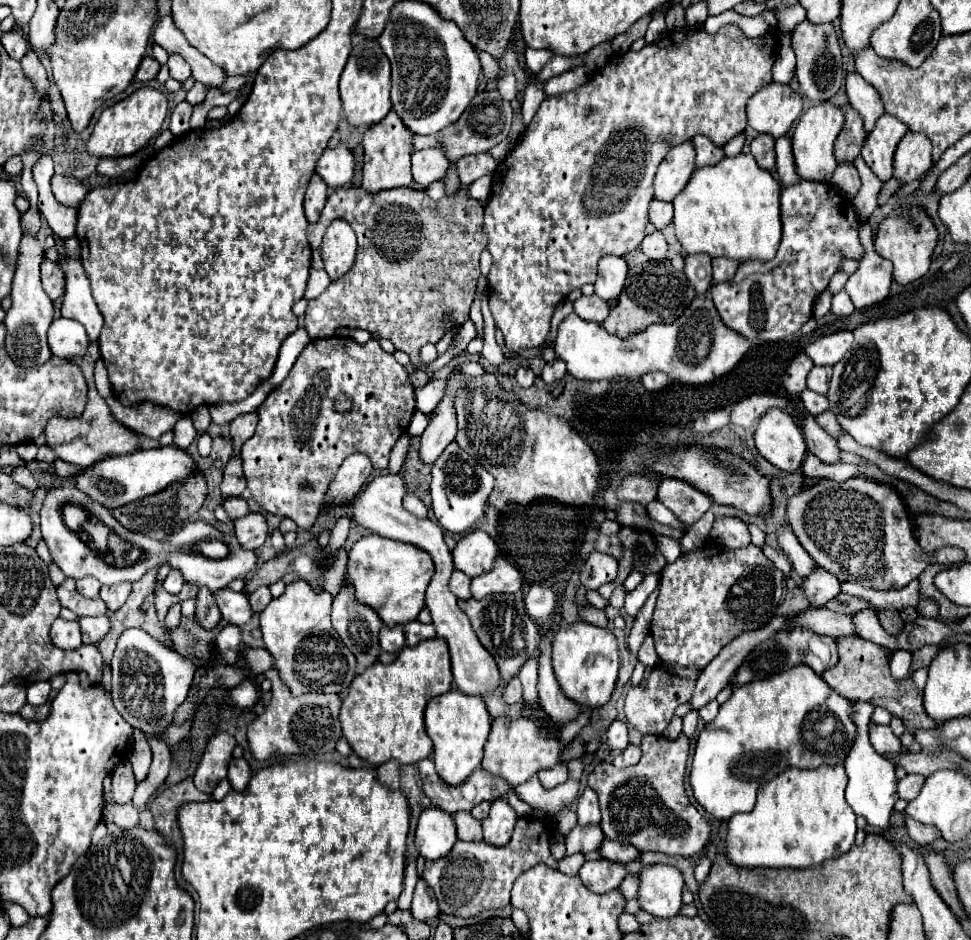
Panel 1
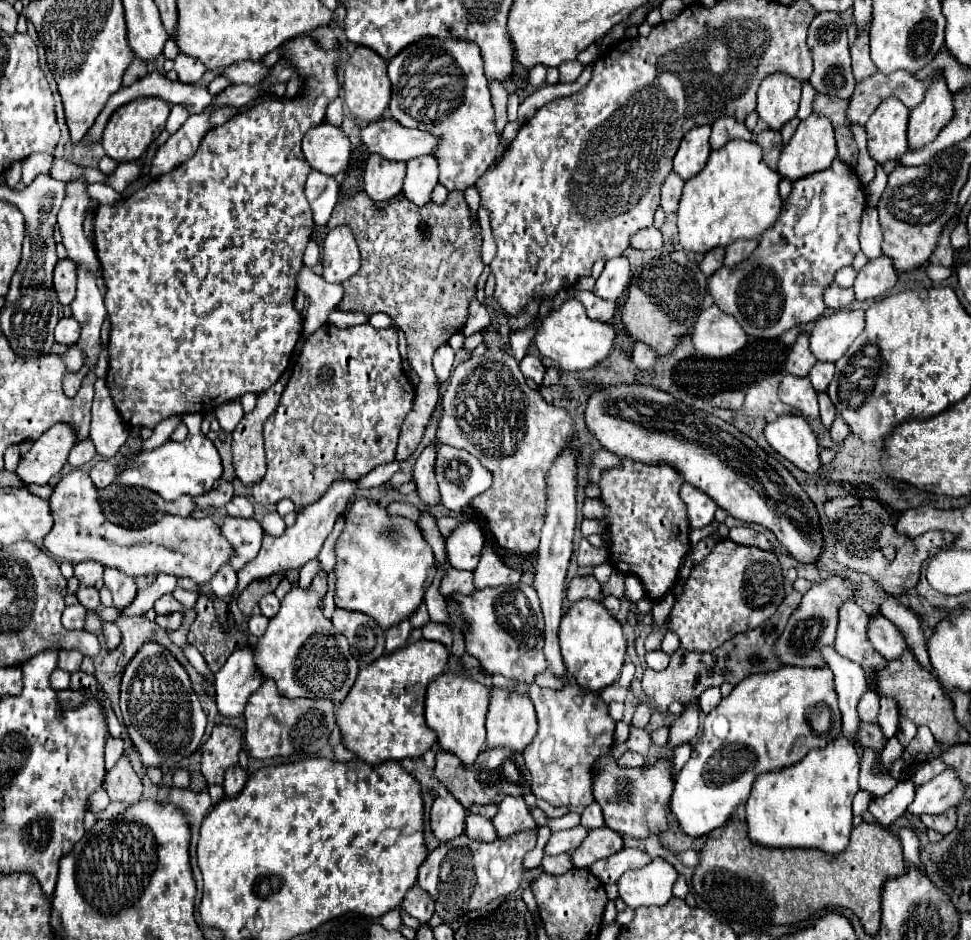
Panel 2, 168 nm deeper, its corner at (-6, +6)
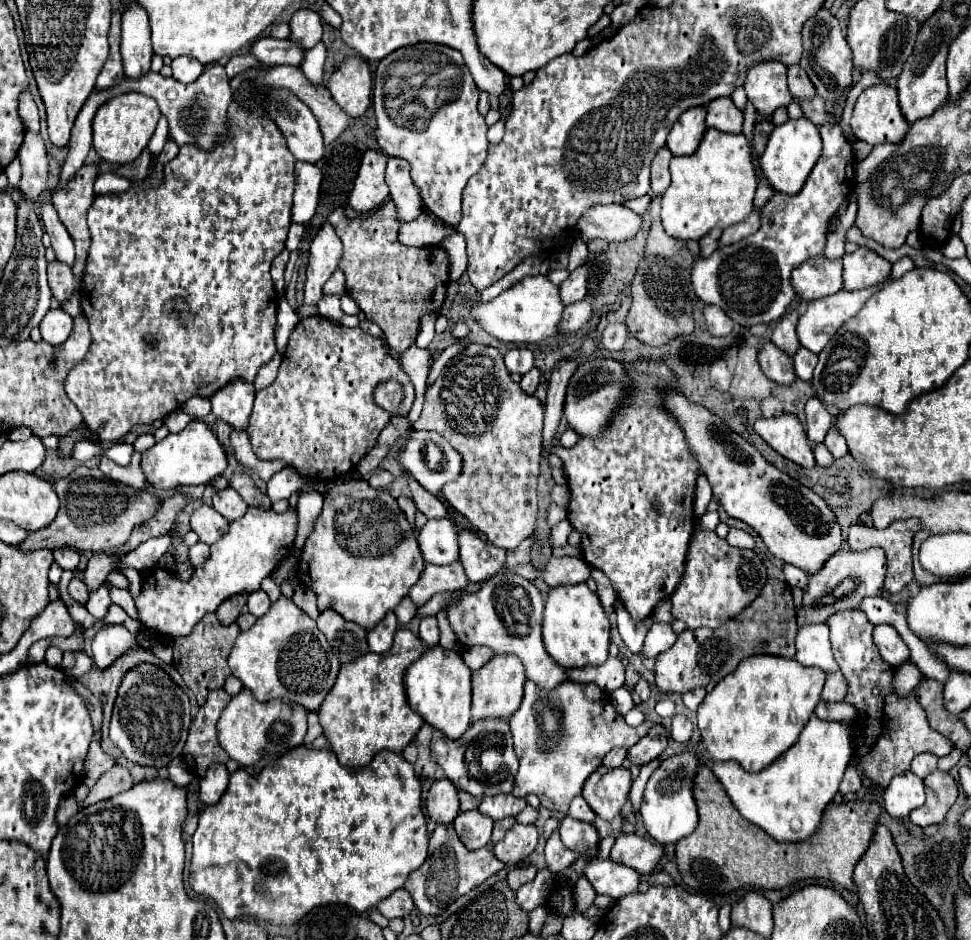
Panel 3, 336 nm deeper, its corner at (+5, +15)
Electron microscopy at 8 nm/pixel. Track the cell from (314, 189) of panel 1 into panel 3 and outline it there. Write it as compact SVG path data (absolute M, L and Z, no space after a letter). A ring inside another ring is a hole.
M297 161L295 163L295 199L293 199L293 221L295 223L309 223L315 215L319 189L321 189L323 175L313 163Z

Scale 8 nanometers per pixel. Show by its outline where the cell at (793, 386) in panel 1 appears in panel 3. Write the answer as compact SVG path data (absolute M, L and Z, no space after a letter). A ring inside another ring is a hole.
M789 311L775 327L773 335L771 335L771 343L775 343L783 353L787 353L789 357L793 357L797 353L797 349L801 347L799 345L799 339L797 339L797 333L795 333L795 327L797 327L797 311Z

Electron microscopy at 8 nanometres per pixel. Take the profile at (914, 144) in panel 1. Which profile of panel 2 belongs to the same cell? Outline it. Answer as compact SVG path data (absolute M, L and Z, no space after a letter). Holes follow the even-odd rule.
M936 78L926 88L924 100L910 110L908 120L910 148L920 148L932 142L952 118L954 118L954 94L948 90L944 78Z

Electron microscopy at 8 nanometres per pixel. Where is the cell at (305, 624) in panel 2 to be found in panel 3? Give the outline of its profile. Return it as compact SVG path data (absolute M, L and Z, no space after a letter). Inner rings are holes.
M281 595L251 629L239 633L229 655L229 667L231 673L241 679L243 687L253 691L255 699L283 699L315 711L337 679L339 659L335 657L327 637L319 633L317 623L297 607L291 597Z

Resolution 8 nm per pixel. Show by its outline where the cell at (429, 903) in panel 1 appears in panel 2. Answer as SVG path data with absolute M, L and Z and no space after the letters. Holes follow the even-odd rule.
M418 884L414 888L410 888L410 892L402 900L400 908L406 914L410 914L412 918L416 918L418 922L422 922L422 924L428 922L432 918L432 914L434 914L434 902L432 902L432 898Z

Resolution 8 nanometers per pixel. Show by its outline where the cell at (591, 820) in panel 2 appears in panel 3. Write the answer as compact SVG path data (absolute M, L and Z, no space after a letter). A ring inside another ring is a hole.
M579 795L571 801L571 807L569 807L569 815L575 817L575 819L581 819L581 821L587 821L587 823L593 823L595 821L595 813L593 809L587 805L587 801Z

